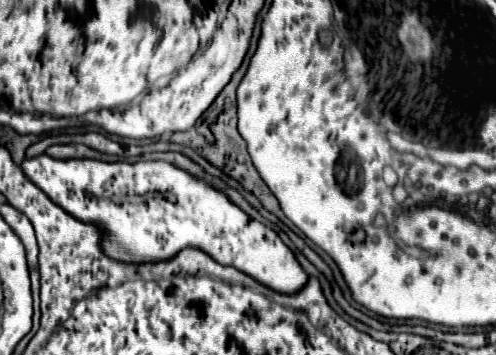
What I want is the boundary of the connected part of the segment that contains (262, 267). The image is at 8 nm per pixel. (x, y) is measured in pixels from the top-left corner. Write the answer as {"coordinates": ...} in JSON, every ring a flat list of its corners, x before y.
{"coordinates":[[42,154,26,158,22,170,68,214,108,228,110,234,104,240,104,252,116,260,160,262,186,246,198,246,216,262,234,266,282,294,294,294,308,282,308,274,274,230,244,214,224,192,174,164,56,160]]}

